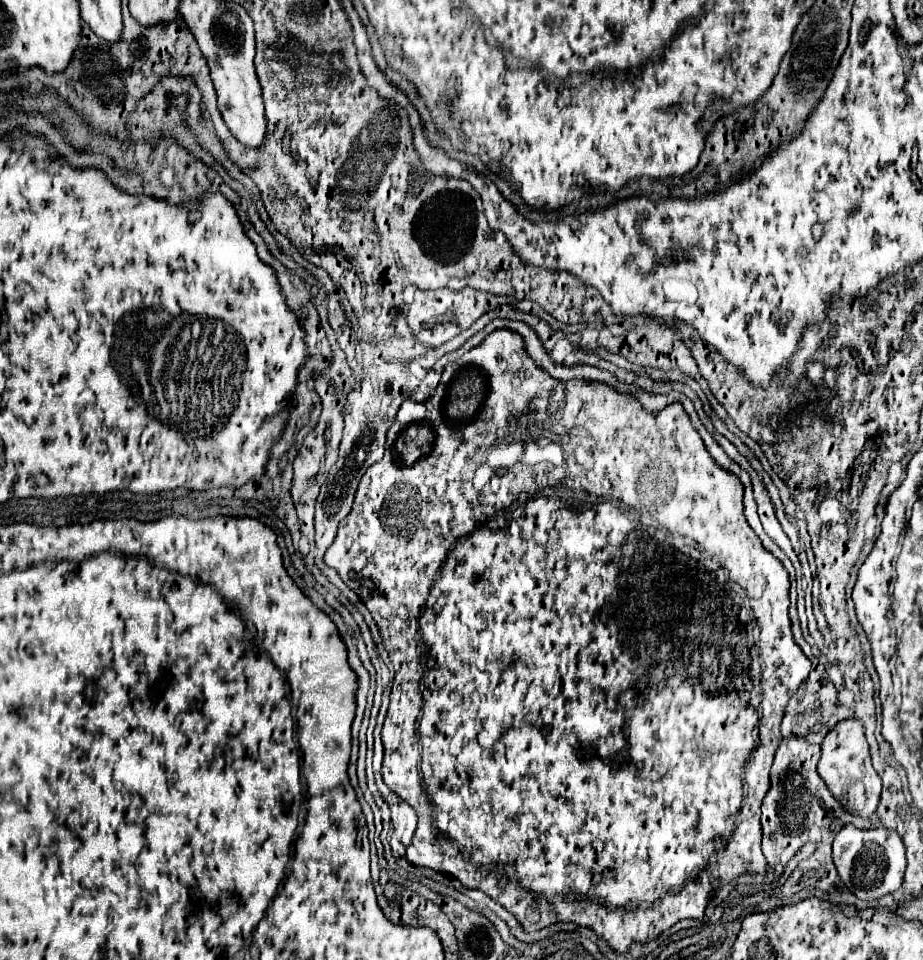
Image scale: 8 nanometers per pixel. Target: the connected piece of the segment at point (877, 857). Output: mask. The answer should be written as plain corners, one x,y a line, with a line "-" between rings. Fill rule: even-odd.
846,824
834,838
834,864
844,886
854,892
860,900
874,900
890,894
902,886
904,870
906,870
906,856
904,856
904,842
900,834
892,828
876,826
868,830
860,830
852,824

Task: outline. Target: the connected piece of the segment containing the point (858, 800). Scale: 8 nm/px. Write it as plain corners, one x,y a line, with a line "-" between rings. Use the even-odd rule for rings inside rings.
848,718
838,722
822,742
822,758
818,762
818,774
830,788
830,792
840,800
850,812
868,818
876,812
882,792
882,778
874,770
870,762
868,742
864,736
864,726
856,718

